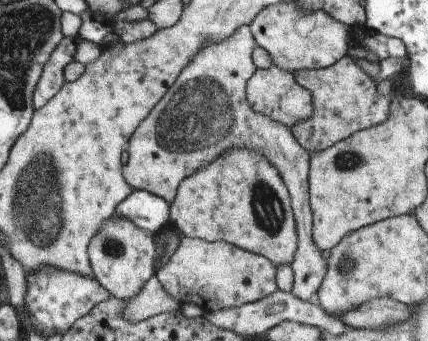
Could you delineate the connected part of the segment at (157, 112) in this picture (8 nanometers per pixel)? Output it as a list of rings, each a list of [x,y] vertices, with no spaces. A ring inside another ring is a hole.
[[[248,26],[239,27],[231,37],[219,43],[207,43],[201,47],[199,55],[191,59],[191,63],[181,71],[175,84],[163,95],[163,99],[147,115],[143,122],[128,142],[127,152],[129,158],[127,164],[122,167],[123,177],[133,190],[146,190],[149,193],[165,199],[170,205],[175,200],[177,189],[181,181],[189,175],[193,175],[199,167],[209,165],[213,159],[217,159],[223,151],[235,147],[245,147],[261,152],[269,163],[273,163],[279,169],[279,175],[283,177],[283,183],[291,195],[291,204],[294,212],[294,221],[297,229],[298,247],[295,251],[291,269],[293,269],[294,283],[291,291],[301,301],[316,302],[317,291],[323,283],[323,277],[327,273],[328,259],[323,258],[323,251],[313,241],[313,215],[310,207],[309,169],[310,155],[293,136],[293,131],[285,127],[283,123],[273,121],[253,111],[247,101],[246,86],[253,78],[257,67],[253,63],[253,51],[257,48],[257,41]]]

